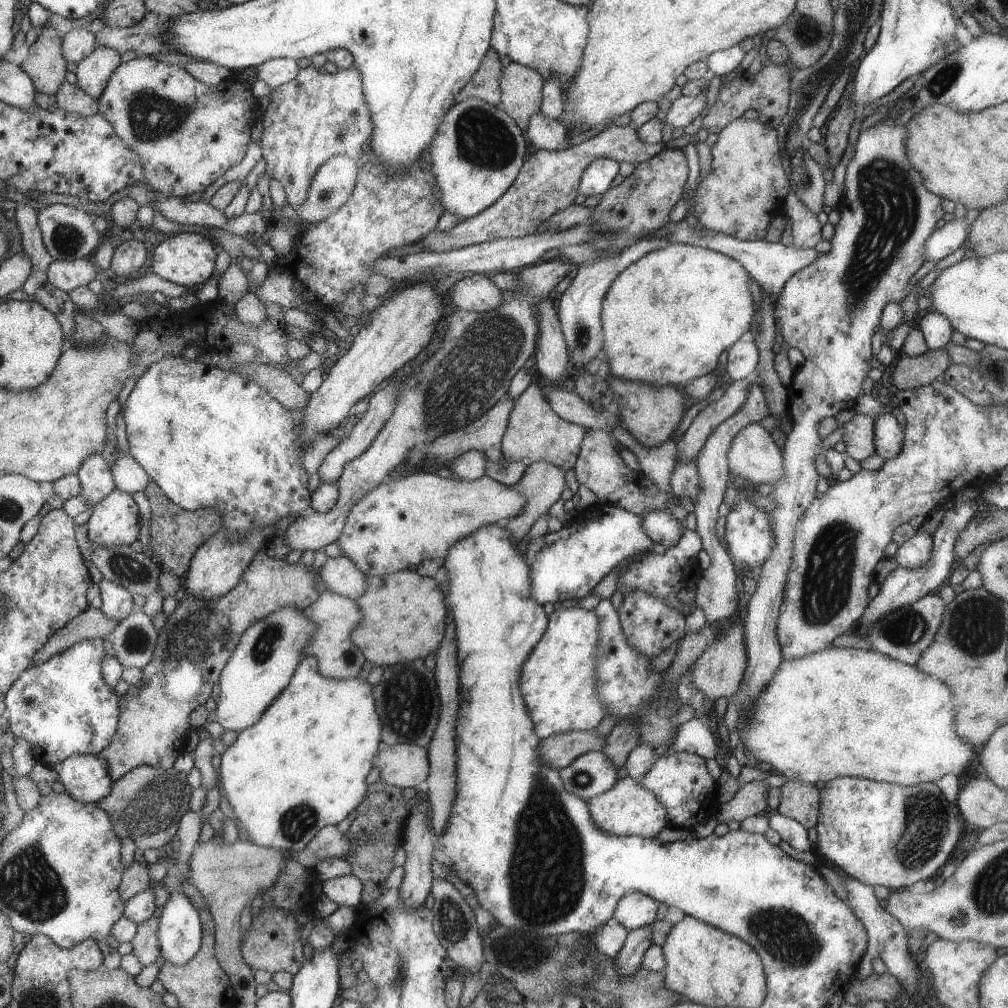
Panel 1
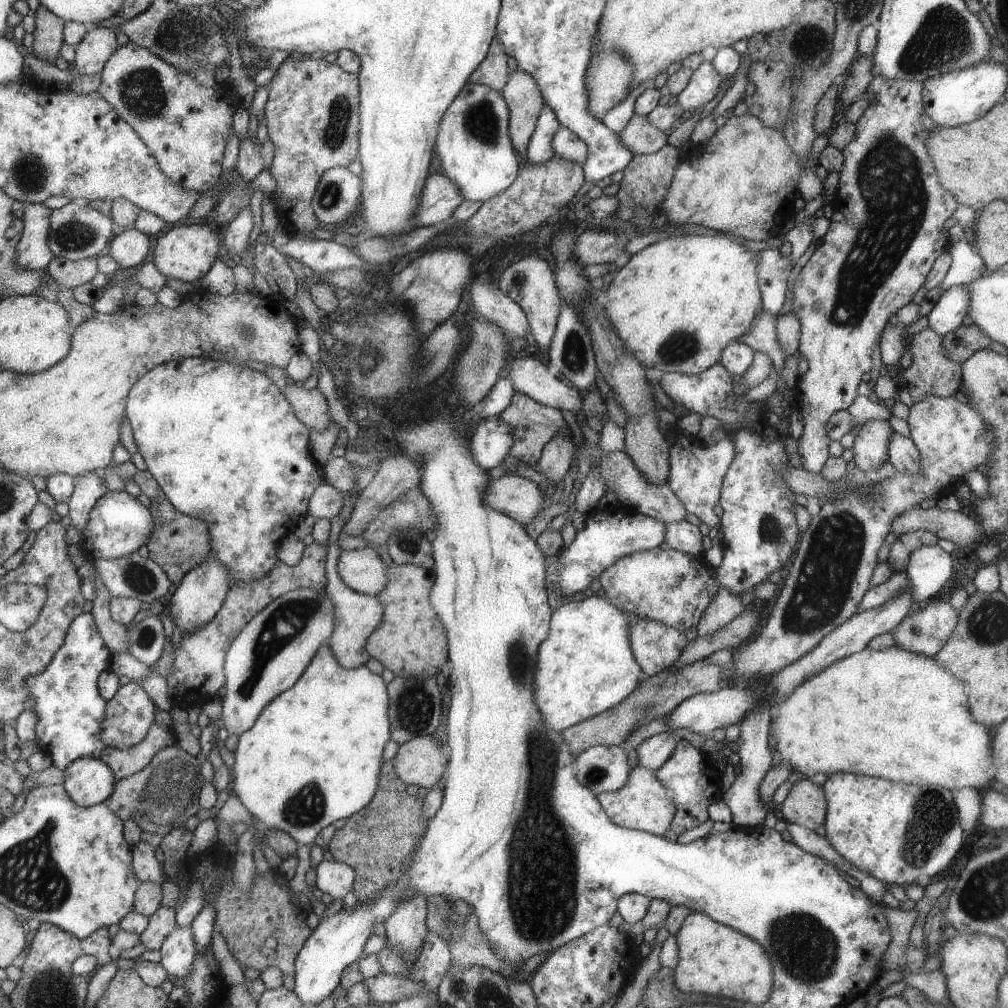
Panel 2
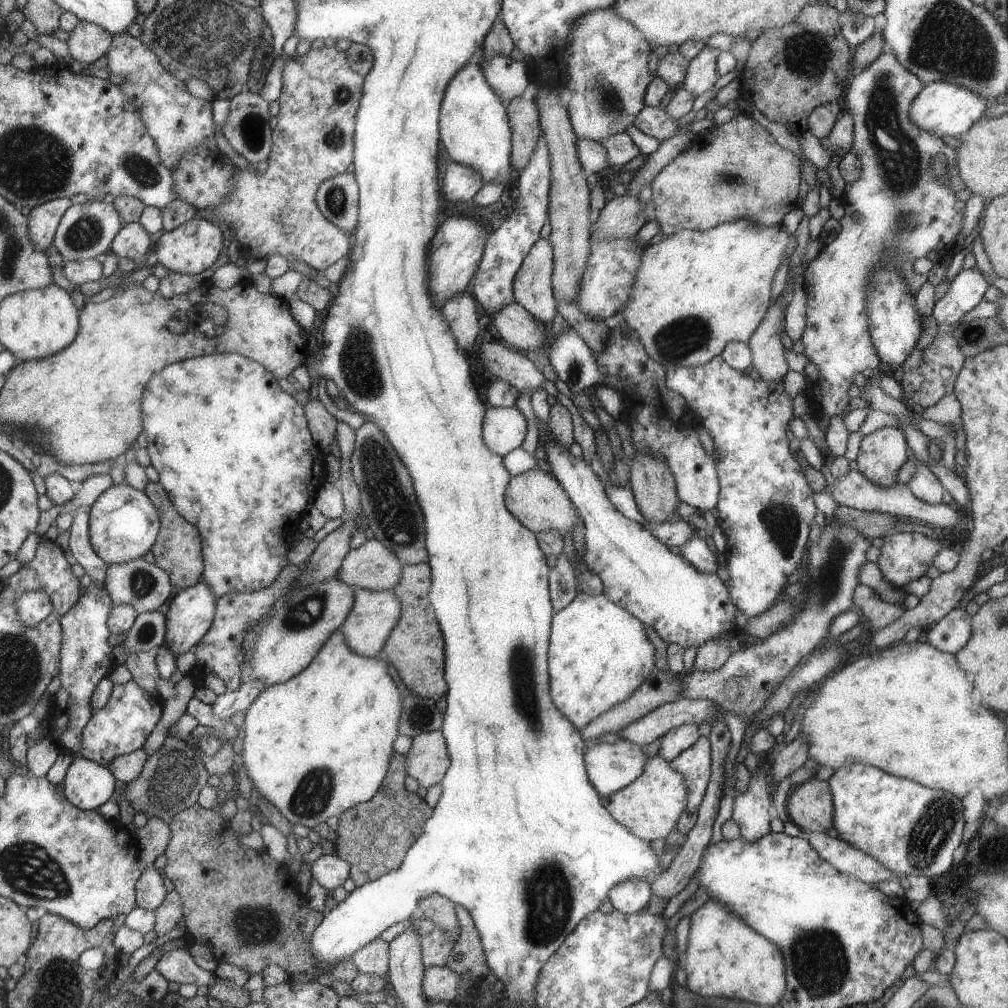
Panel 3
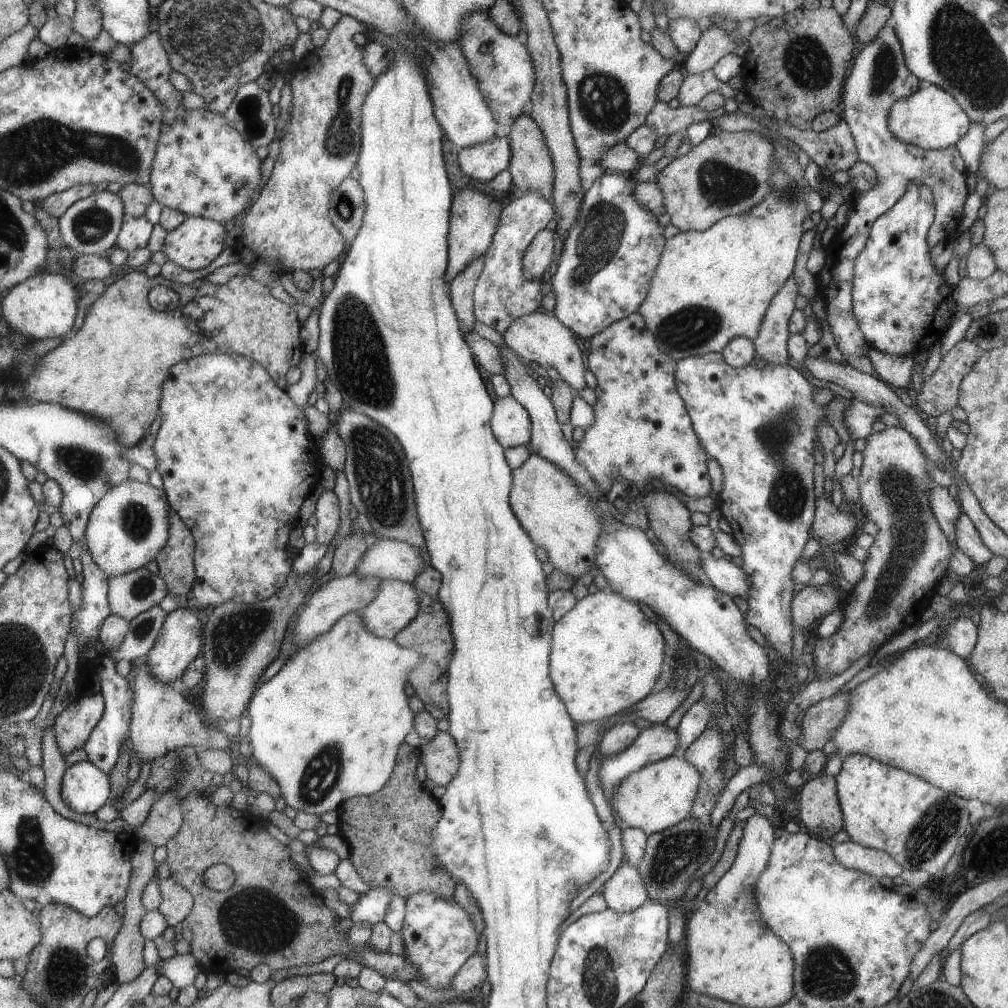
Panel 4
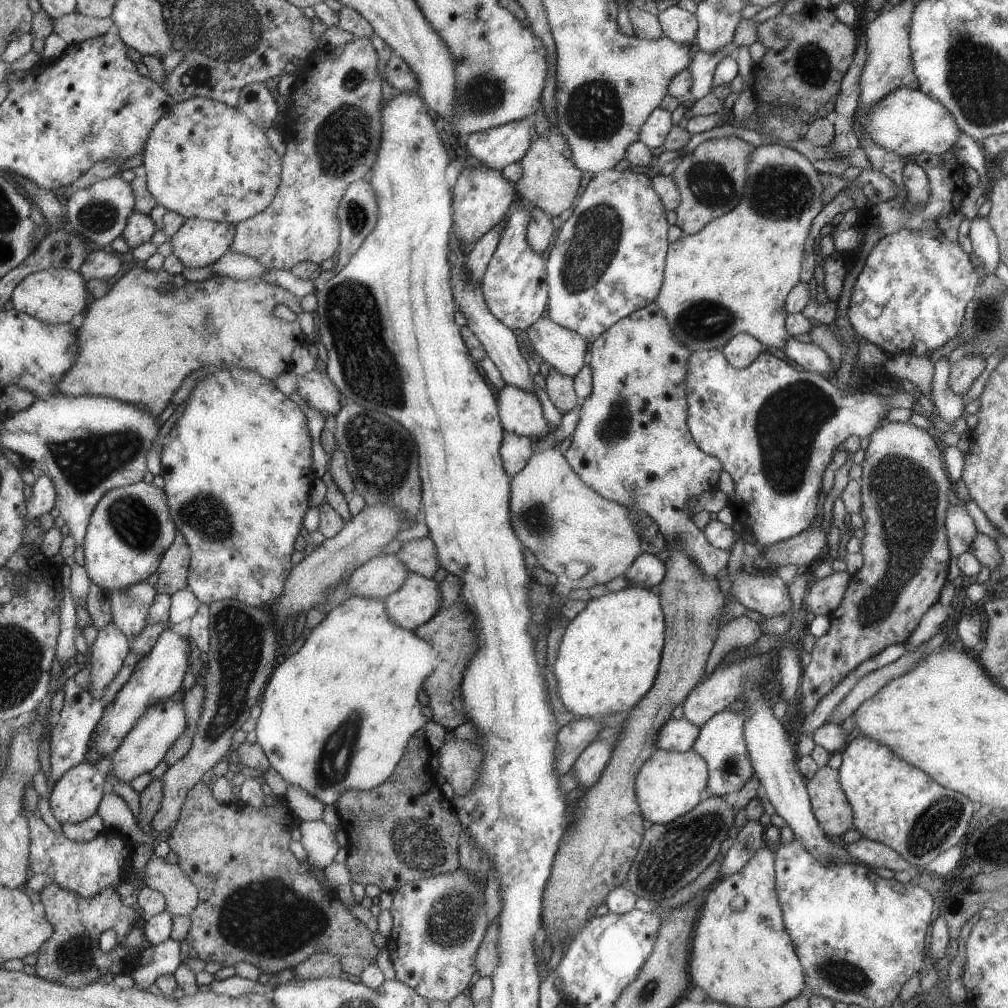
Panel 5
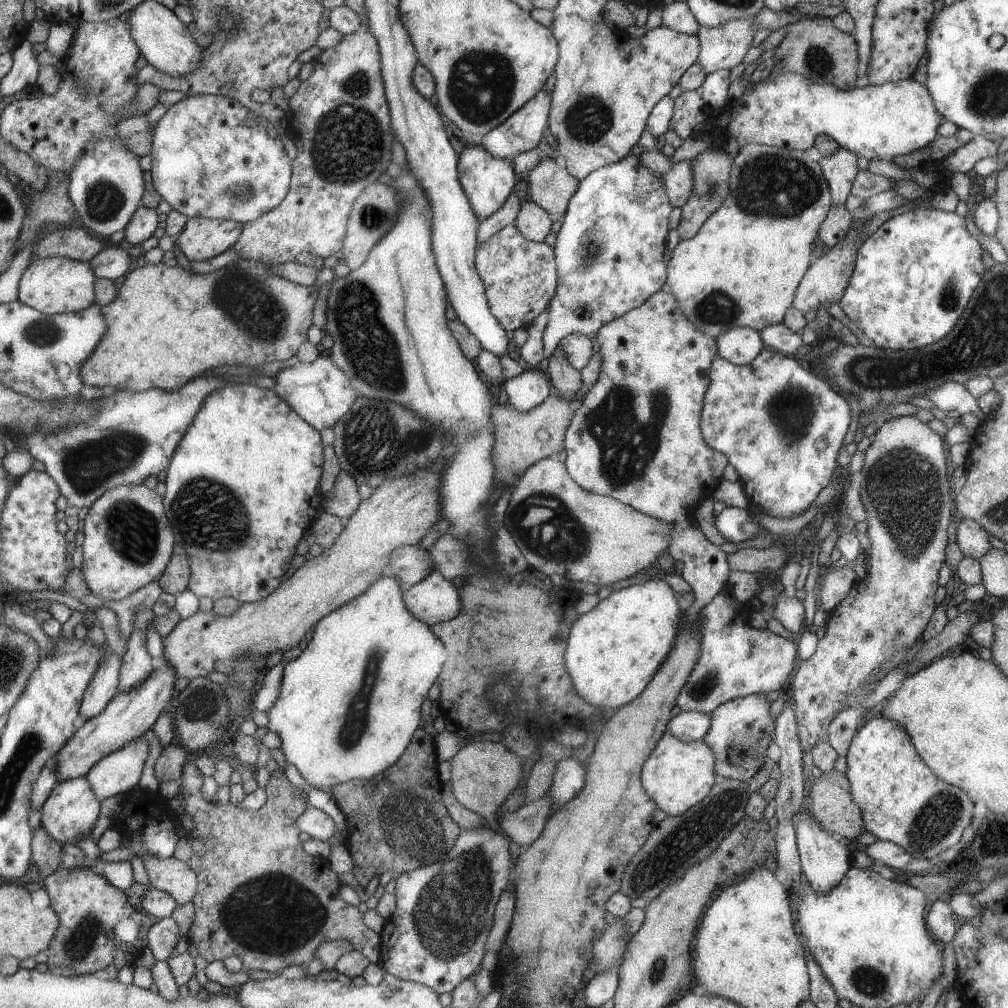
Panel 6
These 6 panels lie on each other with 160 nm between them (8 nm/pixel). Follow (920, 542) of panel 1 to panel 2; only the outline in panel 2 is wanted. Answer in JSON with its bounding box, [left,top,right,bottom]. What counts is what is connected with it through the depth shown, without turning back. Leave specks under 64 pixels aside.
[904,544,953,606]

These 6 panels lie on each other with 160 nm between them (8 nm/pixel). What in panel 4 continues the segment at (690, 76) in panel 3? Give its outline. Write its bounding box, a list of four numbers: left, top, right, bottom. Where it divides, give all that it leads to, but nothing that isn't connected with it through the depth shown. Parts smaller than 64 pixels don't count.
[683,21,735,75]

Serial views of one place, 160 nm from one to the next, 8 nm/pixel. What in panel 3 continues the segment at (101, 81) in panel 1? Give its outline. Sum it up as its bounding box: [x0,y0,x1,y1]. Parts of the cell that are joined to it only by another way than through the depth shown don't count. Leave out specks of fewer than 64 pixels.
[67,21,114,64]

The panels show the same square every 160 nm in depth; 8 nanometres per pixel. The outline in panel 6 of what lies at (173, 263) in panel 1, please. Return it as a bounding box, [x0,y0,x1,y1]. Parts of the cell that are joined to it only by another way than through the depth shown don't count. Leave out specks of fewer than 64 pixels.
[178,217,241,262]

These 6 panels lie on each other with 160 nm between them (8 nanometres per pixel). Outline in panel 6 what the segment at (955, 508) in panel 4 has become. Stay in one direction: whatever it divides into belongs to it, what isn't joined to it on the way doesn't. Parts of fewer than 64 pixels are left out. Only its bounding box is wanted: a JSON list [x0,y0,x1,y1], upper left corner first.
[955,518,992,561]

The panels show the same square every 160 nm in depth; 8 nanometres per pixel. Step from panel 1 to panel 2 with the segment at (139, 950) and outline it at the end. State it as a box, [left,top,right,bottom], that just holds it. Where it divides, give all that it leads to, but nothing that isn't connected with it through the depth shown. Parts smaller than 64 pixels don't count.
[140,906,176,950]

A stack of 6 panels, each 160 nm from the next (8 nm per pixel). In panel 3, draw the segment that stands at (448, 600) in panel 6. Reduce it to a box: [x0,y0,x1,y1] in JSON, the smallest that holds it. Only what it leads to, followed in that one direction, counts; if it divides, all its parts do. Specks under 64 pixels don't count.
[341,588,400,656]

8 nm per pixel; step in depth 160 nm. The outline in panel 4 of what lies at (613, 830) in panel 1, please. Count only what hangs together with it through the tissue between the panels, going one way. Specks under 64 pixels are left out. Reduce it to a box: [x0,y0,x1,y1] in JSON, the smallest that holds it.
[609,755,700,835]

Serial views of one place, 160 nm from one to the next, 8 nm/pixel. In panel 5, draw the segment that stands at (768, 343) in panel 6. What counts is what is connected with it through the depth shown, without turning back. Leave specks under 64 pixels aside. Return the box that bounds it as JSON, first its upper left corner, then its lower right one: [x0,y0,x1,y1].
[780,336,835,377]

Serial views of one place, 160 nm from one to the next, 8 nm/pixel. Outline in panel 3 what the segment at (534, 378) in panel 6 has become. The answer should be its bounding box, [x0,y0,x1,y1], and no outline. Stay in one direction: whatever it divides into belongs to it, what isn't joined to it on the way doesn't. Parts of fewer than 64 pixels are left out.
[484,407,525,457]

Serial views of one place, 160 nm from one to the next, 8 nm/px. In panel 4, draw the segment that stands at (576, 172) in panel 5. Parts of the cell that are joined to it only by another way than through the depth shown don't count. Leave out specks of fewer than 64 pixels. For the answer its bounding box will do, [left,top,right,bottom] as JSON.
[505,112,554,200]

